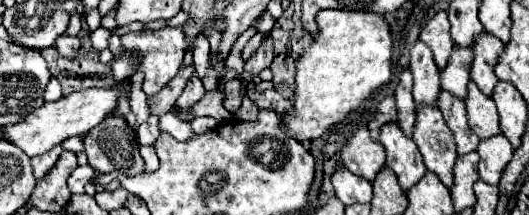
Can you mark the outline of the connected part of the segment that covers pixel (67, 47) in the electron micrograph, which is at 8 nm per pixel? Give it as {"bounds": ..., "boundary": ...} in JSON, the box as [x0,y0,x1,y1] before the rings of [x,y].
{"bounds":[56,35,80,59],"boundary":[[[62,35],[58,41],[56,41],[56,49],[62,57],[68,57],[72,59],[78,49],[80,49],[80,39],[78,37],[70,37],[70,35]]]}

